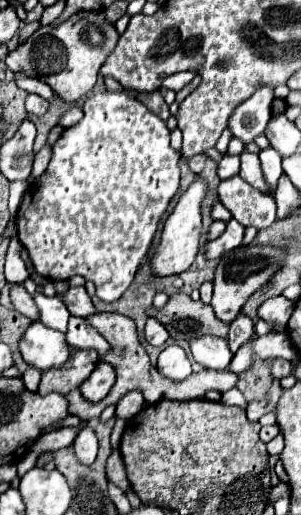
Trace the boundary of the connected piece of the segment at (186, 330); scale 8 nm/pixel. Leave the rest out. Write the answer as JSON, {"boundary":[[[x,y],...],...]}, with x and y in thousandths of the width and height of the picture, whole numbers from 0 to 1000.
{"boundary":[[[591,567],[578,575],[565,575],[558,590],[538,598],[538,602],[512,602],[498,598],[498,614],[532,621],[538,629],[551,629],[565,652],[578,660],[645,660],[645,656],[664,656],[664,652],[691,652],[691,645],[704,652],[731,652],[731,656],[757,656],[757,629],[724,621],[704,606],[704,598],[678,586],[645,586],[625,571],[611,567]]]}

